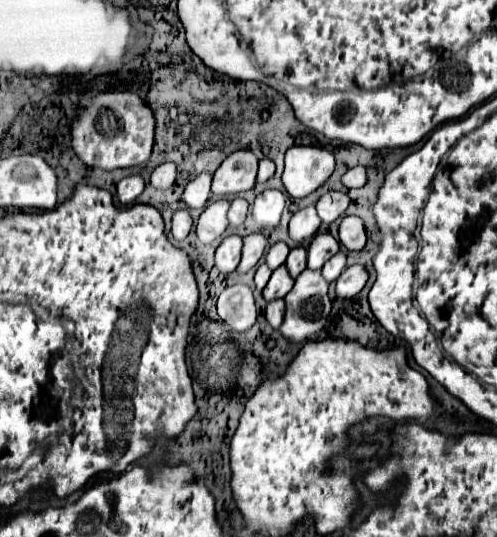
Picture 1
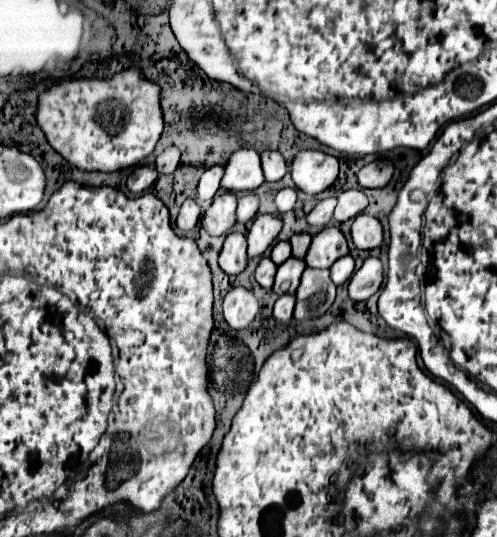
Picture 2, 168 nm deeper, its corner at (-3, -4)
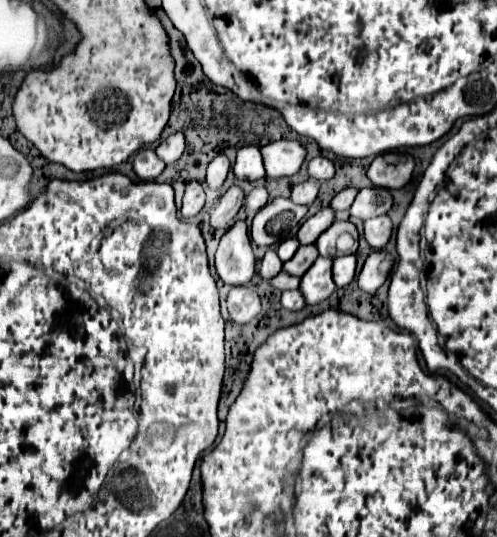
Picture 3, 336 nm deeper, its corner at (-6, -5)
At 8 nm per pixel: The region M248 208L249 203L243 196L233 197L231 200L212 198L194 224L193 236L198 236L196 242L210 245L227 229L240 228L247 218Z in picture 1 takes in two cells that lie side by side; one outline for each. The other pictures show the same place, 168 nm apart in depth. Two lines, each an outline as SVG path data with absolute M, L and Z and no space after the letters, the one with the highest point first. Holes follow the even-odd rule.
M243 196L233 197L230 201L231 203L227 212L229 227L234 229L240 228L249 213L249 203Z
M217 199L207 203L204 212L200 214L197 223L194 224L193 236L196 242L210 245L220 238L229 227L227 212L229 210L231 201L229 199Z

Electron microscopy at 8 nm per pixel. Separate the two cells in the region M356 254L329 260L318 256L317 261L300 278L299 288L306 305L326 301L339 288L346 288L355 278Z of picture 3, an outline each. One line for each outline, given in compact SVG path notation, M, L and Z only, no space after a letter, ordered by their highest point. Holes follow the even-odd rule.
M356 254L339 256L333 260L333 280L337 288L346 288L355 278L356 273Z
M318 256L317 261L300 278L299 288L306 305L318 305L337 292L332 267L333 260Z

